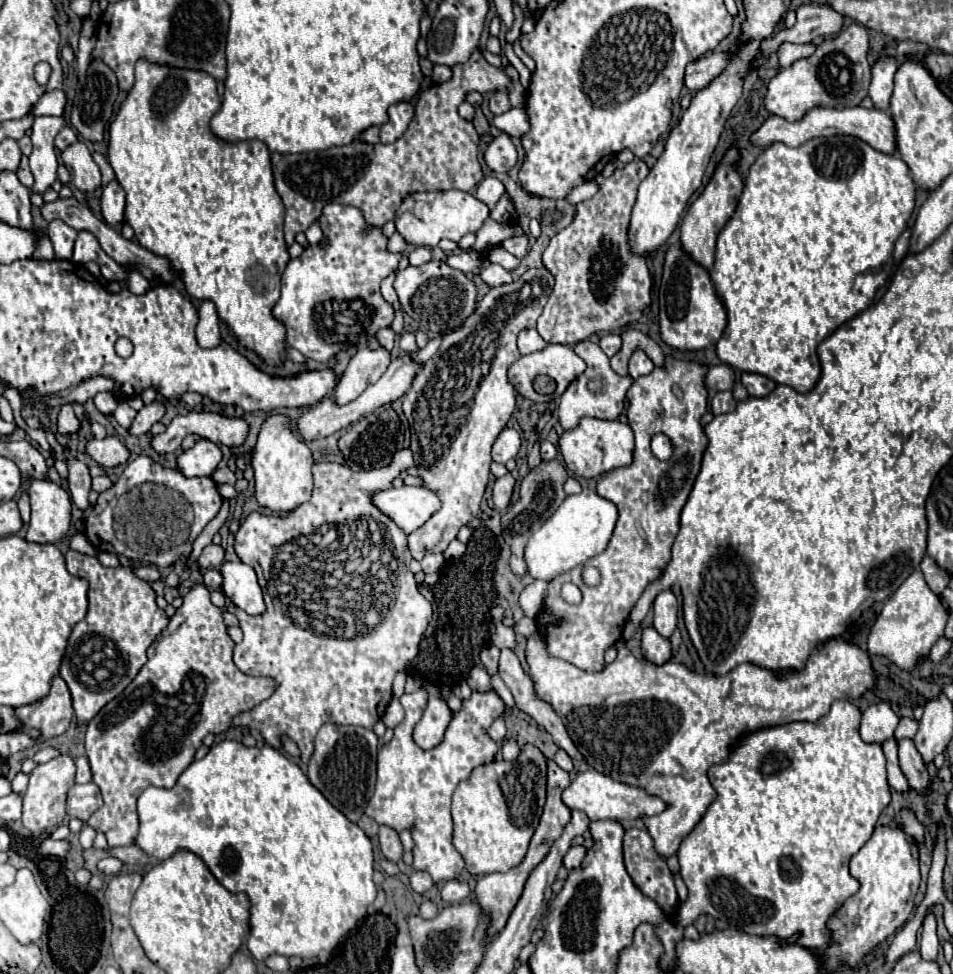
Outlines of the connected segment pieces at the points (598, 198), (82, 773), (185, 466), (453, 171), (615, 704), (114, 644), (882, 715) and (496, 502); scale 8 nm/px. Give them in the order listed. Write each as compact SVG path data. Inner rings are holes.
M633 159L623 169L617 169L611 177L597 177L599 191L589 199L577 205L575 221L559 231L549 247L543 253L543 265L555 275L555 287L549 297L549 303L543 309L543 315L537 321L537 331L547 343L575 345L589 339L595 333L623 329L627 323L637 321L645 307L651 303L651 275L647 263L641 255L631 251L629 245L629 223L631 211L637 199L637 187L647 177L649 169L641 159Z
M79 757L75 761L75 765L77 765L77 783L89 783L91 781L91 767L89 767L87 757Z
M199 439L195 447L183 451L177 457L177 469L185 477L203 477L211 475L221 461L221 449L209 439Z
M479 51L463 65L453 67L453 77L447 83L433 85L419 95L415 117L401 139L391 145L367 145L353 141L343 147L331 147L311 153L271 153L275 189L285 205L285 243L293 245L297 233L305 233L319 217L327 203L357 207L367 227L383 227L393 219L403 195L413 191L471 191L483 177L477 161L479 135L475 127L459 117L457 107L465 95L475 89L511 89L511 77L503 67L489 65Z
M537 631L527 639L527 663L537 695L551 703L585 761L595 771L641 787L667 803L663 813L641 817L663 859L677 853L681 839L691 833L715 799L707 769L727 761L739 737L767 725L817 721L829 713L835 699L859 697L871 689L875 677L867 651L843 639L825 643L803 669L771 671L743 663L727 675L695 673L675 661L655 665L643 657L637 659L619 641L617 659L603 671L589 673L565 659L551 657L545 637ZM619 725L661 725L663 733L619 733Z
M67 551L67 571L89 581L89 611L67 641L59 675L73 697L77 725L87 725L109 701L113 701L147 663L147 647L167 627L169 617L155 603L153 589L131 567L103 567L97 557Z
M887 701L869 705L863 711L861 719L861 739L865 743L883 743L885 739L893 737L893 731L899 723L899 717L891 709Z
M507 473L505 477L499 477L493 485L493 495L491 499L487 501L487 505L491 509L497 509L497 511L505 511L511 503L511 495L513 495L513 489L515 489L515 479Z

